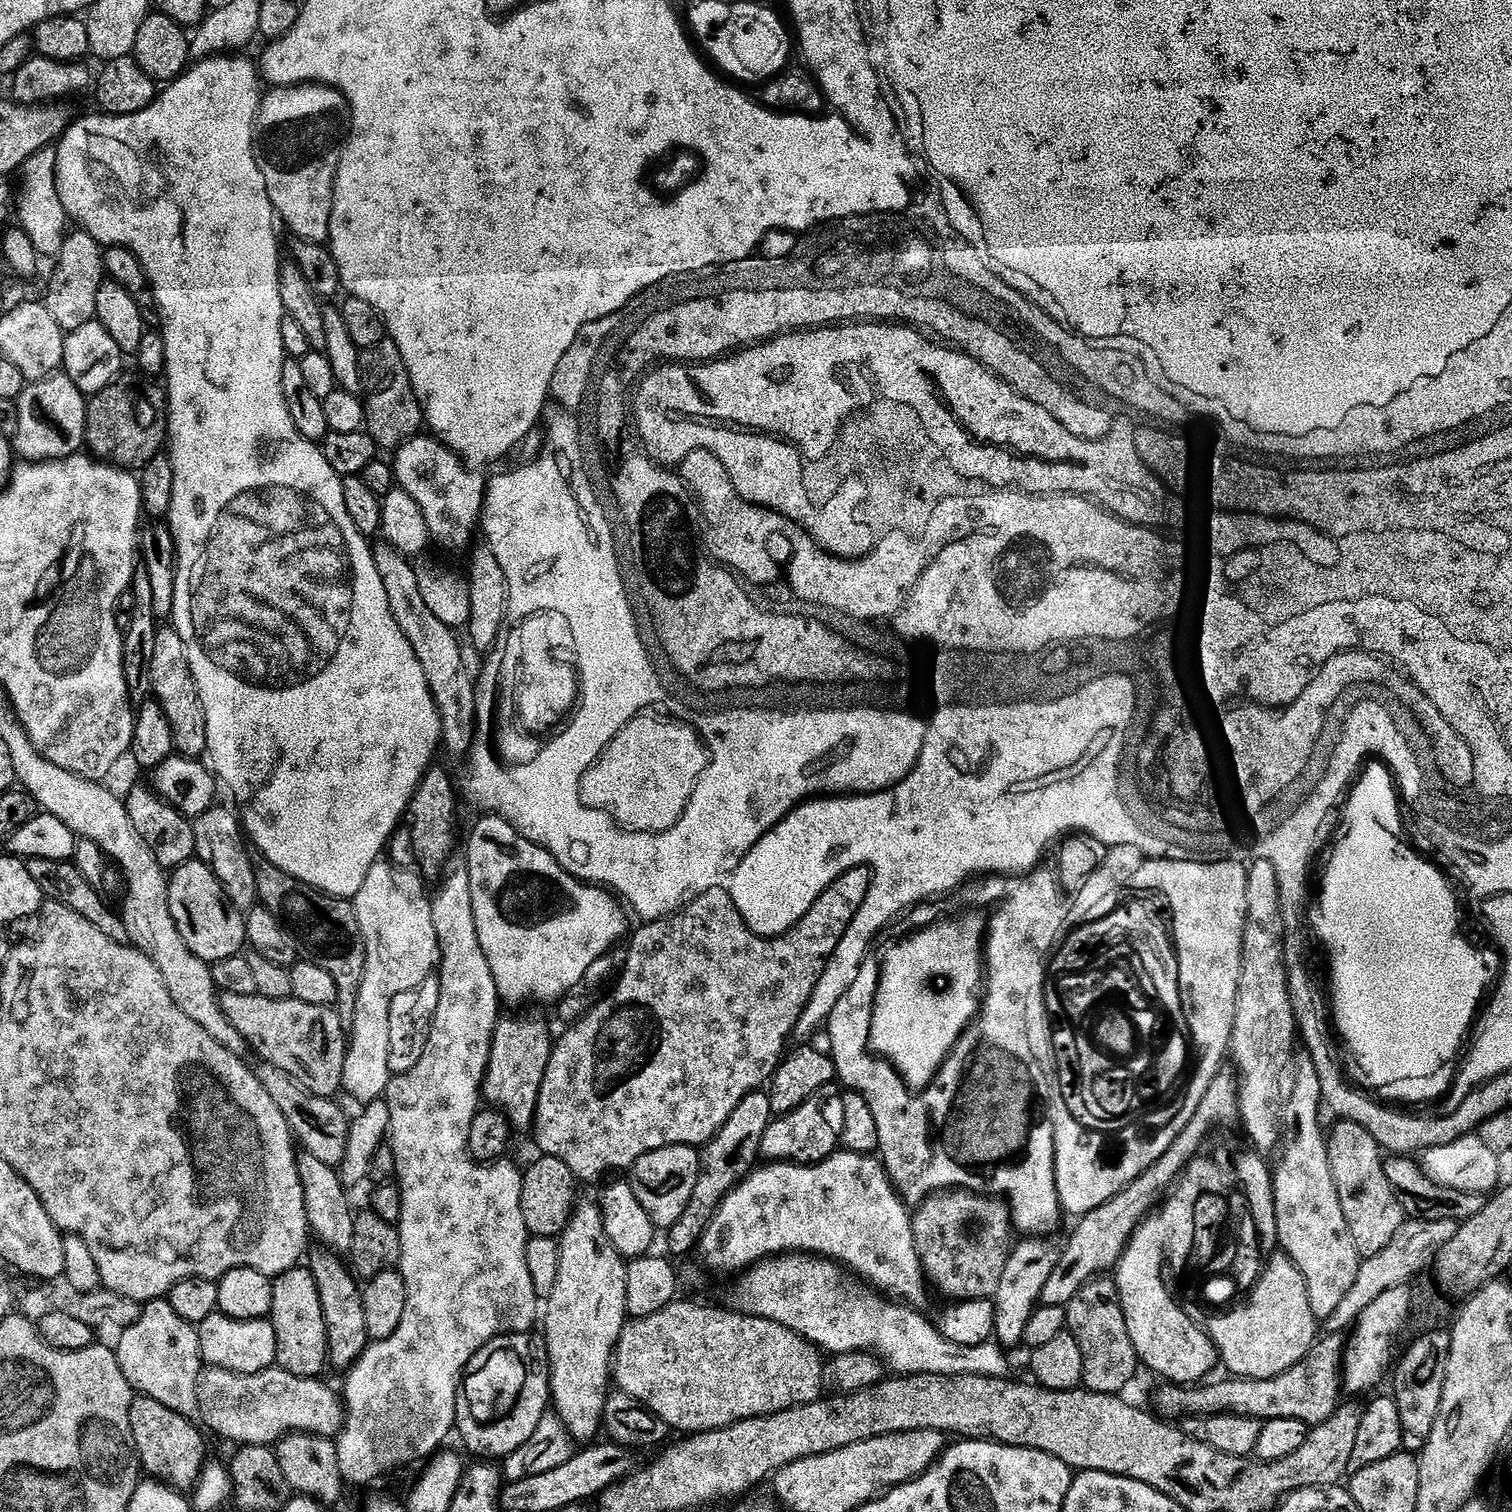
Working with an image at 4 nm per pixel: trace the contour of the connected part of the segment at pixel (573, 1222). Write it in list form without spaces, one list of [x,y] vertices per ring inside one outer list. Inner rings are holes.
[[[596,1202],[581,1203],[577,1207],[568,1219],[564,1231],[560,1233],[558,1243],[560,1245],[558,1278],[554,1282],[554,1290],[546,1297],[546,1307],[542,1312],[542,1324],[544,1320],[542,1339],[548,1345],[550,1365],[550,1400],[554,1405],[555,1415],[560,1417],[564,1429],[572,1435],[573,1441],[592,1442],[602,1432],[604,1407],[610,1392],[612,1357],[624,1325],[629,1319],[626,1306],[628,1265],[624,1257],[618,1254],[618,1250],[614,1250],[614,1246],[606,1238],[606,1226],[602,1226],[600,1205]]]

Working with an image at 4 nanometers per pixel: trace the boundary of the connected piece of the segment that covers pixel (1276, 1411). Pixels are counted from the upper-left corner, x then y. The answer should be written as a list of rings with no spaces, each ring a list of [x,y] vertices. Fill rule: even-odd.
[[[1328,1334],[1325,1337],[1325,1340],[1324,1337],[1317,1339],[1312,1349],[1294,1366],[1290,1366],[1290,1370],[1274,1378],[1227,1378],[1217,1384],[1205,1383],[1203,1386],[1164,1386],[1168,1388],[1157,1394],[1156,1404],[1161,1408],[1159,1411],[1168,1418],[1217,1416],[1223,1412],[1232,1412],[1236,1416],[1249,1416],[1261,1422],[1274,1418],[1298,1418],[1298,1422],[1309,1426],[1325,1424],[1342,1403],[1340,1376],[1342,1380],[1346,1357],[1346,1340],[1343,1335]]]

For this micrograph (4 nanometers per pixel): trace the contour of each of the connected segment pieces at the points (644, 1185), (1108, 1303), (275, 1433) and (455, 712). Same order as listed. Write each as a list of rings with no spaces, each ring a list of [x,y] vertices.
[[[675,1144],[647,1152],[632,1165],[630,1183],[634,1198],[642,1202],[642,1210],[650,1214],[650,1222],[654,1222],[657,1229],[672,1228],[674,1222],[682,1218],[686,1206],[690,1206],[690,1198],[694,1198],[694,1186],[698,1186],[699,1173],[700,1152],[691,1144]]]
[[[1097,1278],[1086,1282],[1066,1305],[1066,1311],[1067,1331],[1078,1342],[1078,1350],[1082,1350],[1083,1387],[1089,1392],[1111,1396],[1123,1393],[1141,1363],[1134,1342],[1130,1342],[1130,1330],[1126,1330],[1126,1314],[1120,1305],[1120,1291],[1116,1289],[1115,1279]]]
[[[279,1366],[262,1370],[258,1374],[238,1374],[225,1368],[205,1367],[200,1374],[200,1385],[196,1393],[200,1399],[199,1415],[204,1415],[204,1420],[224,1440],[233,1440],[233,1445],[262,1444],[275,1445],[287,1433],[305,1432],[317,1436],[335,1437],[344,1427],[346,1409],[341,1397],[336,1396],[324,1385],[320,1378],[307,1380],[301,1376],[290,1374]]]
[[[387,541],[373,545],[372,557],[378,567],[379,577],[386,589],[391,613],[399,628],[406,634],[407,641],[414,648],[415,656],[422,663],[436,709],[439,711],[441,743],[452,756],[465,757],[474,743],[473,720],[476,718],[475,681],[464,671],[464,656],[455,631],[441,622],[425,603],[418,588],[419,573],[410,566],[411,561],[390,547]]]

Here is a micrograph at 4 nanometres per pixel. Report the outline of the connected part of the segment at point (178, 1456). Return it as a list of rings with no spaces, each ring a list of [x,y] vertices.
[[[137,1395],[130,1406],[130,1426],[136,1443],[136,1453],[141,1465],[148,1468],[153,1477],[166,1477],[167,1483],[172,1486],[180,1486],[184,1476],[195,1478],[200,1475],[200,1469],[206,1463],[204,1457],[204,1436],[192,1425],[189,1417],[178,1414],[162,1402],[158,1402],[149,1396]]]

